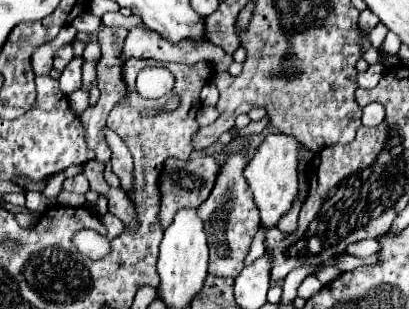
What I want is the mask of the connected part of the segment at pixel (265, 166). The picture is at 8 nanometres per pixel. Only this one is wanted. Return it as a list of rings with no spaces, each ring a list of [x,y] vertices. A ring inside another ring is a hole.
[[[266,135],[264,143],[258,147],[254,157],[244,169],[244,177],[254,193],[256,207],[260,211],[260,227],[270,229],[276,227],[280,217],[286,215],[298,193],[298,149],[300,143],[290,135]]]

